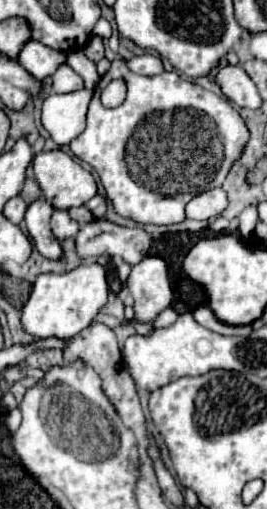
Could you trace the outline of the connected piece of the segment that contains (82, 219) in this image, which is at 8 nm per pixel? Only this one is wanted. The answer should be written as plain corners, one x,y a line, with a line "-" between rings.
71,207
71,209
67,209
67,213
69,213
69,217
75,219
79,225
87,225
87,223
91,223
91,221
95,219
87,207

